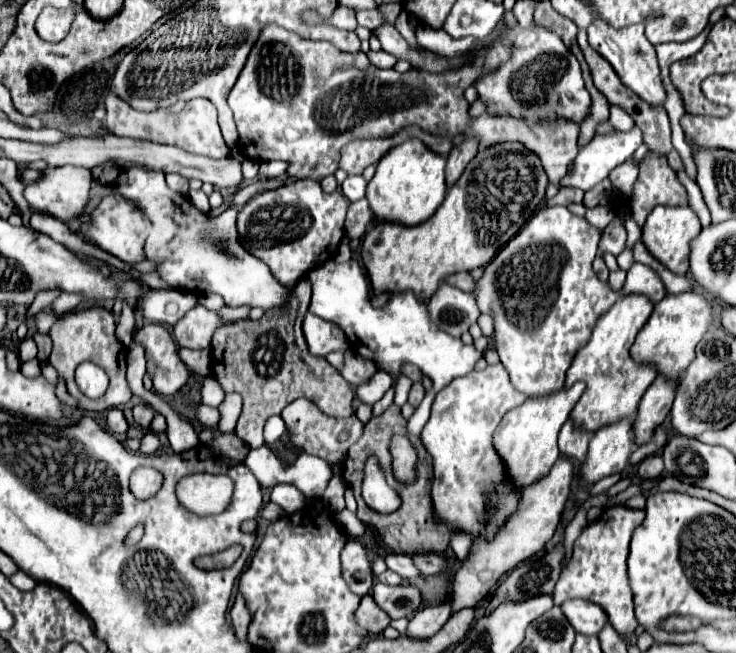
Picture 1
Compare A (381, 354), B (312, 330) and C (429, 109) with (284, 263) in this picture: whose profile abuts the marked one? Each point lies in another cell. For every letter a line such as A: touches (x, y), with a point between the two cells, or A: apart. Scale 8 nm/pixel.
A: touches (318, 265)
B: apart
C: touches (306, 178)

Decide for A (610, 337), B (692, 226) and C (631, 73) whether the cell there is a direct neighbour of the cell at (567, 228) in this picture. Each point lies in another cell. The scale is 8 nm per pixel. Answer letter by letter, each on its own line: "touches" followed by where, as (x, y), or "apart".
A: touches (589, 339)
B: apart
C: apart

